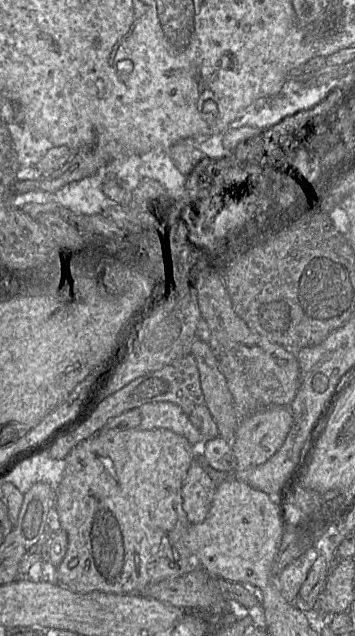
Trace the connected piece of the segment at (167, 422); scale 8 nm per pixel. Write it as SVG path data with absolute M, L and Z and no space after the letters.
M150 402L140 406L139 410L142 416L139 429L168 429L185 437L191 445L196 444L203 438L199 430L177 404Z

